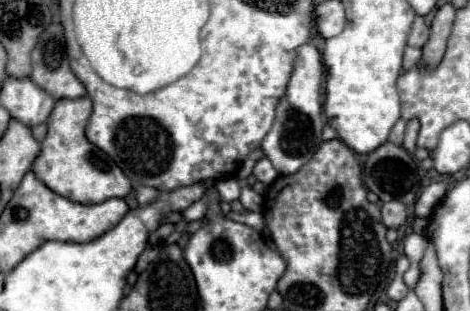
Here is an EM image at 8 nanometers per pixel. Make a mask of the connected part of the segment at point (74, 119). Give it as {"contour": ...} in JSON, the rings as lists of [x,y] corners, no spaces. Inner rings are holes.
{"contour":[[[61,99],[57,101],[47,125],[47,137],[41,145],[41,155],[33,163],[33,173],[39,181],[43,181],[57,195],[75,201],[75,203],[103,203],[111,197],[127,197],[131,191],[131,181],[123,171],[115,165],[115,161],[99,151],[85,137],[85,125],[91,117],[91,99]]]}

